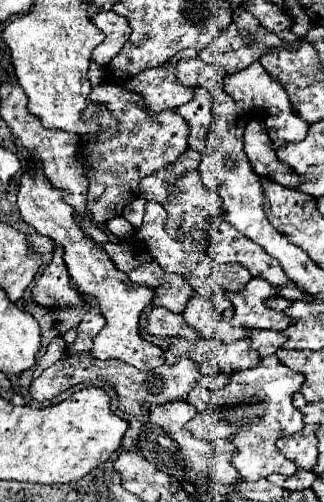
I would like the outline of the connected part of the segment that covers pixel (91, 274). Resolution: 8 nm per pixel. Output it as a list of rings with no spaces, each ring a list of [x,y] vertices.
[[[35,168],[33,174],[23,174],[23,178],[21,178],[17,206],[19,206],[19,212],[27,224],[31,224],[39,234],[49,236],[59,246],[63,246],[65,264],[69,268],[71,282],[75,284],[75,288],[81,290],[83,294],[91,294],[99,300],[101,314],[105,316],[107,324],[95,336],[91,354],[99,360],[117,358],[117,360],[127,362],[127,352],[129,352],[127,348],[133,348],[133,356],[135,356],[135,348],[159,348],[159,346],[143,340],[139,334],[139,316],[147,306],[151,306],[153,296],[155,296],[153,288],[133,284],[121,270],[115,268],[115,264],[105,254],[105,250],[97,248],[93,244],[93,240],[83,234],[79,224],[75,222],[73,208],[63,202],[63,194],[65,194],[63,190],[53,188],[43,178],[43,172],[39,168]]]

